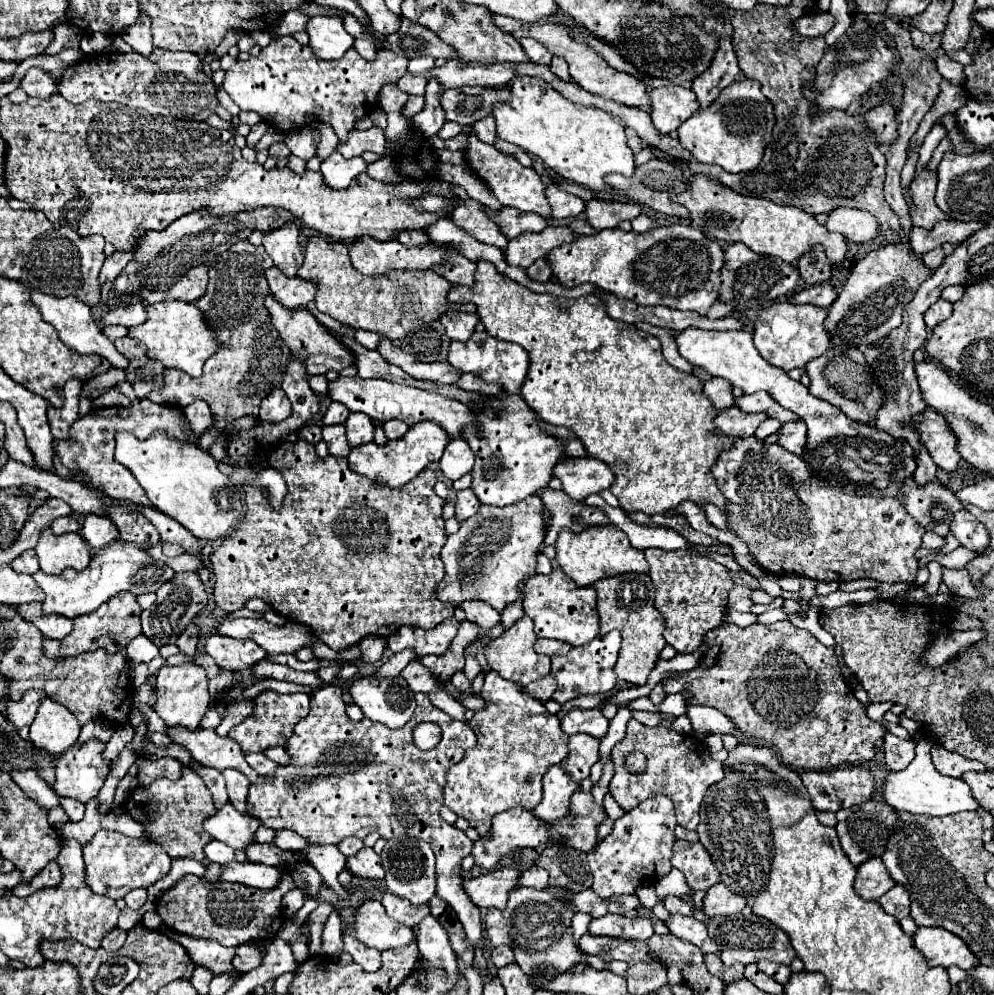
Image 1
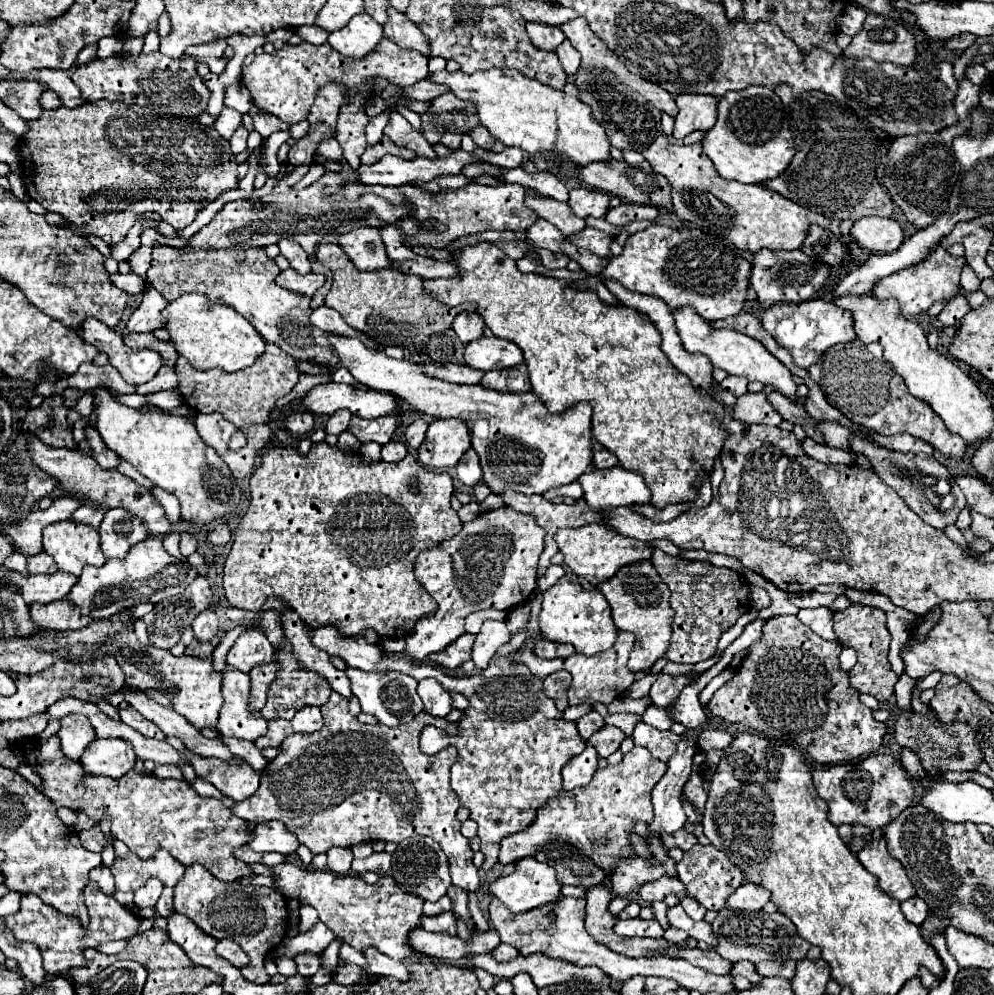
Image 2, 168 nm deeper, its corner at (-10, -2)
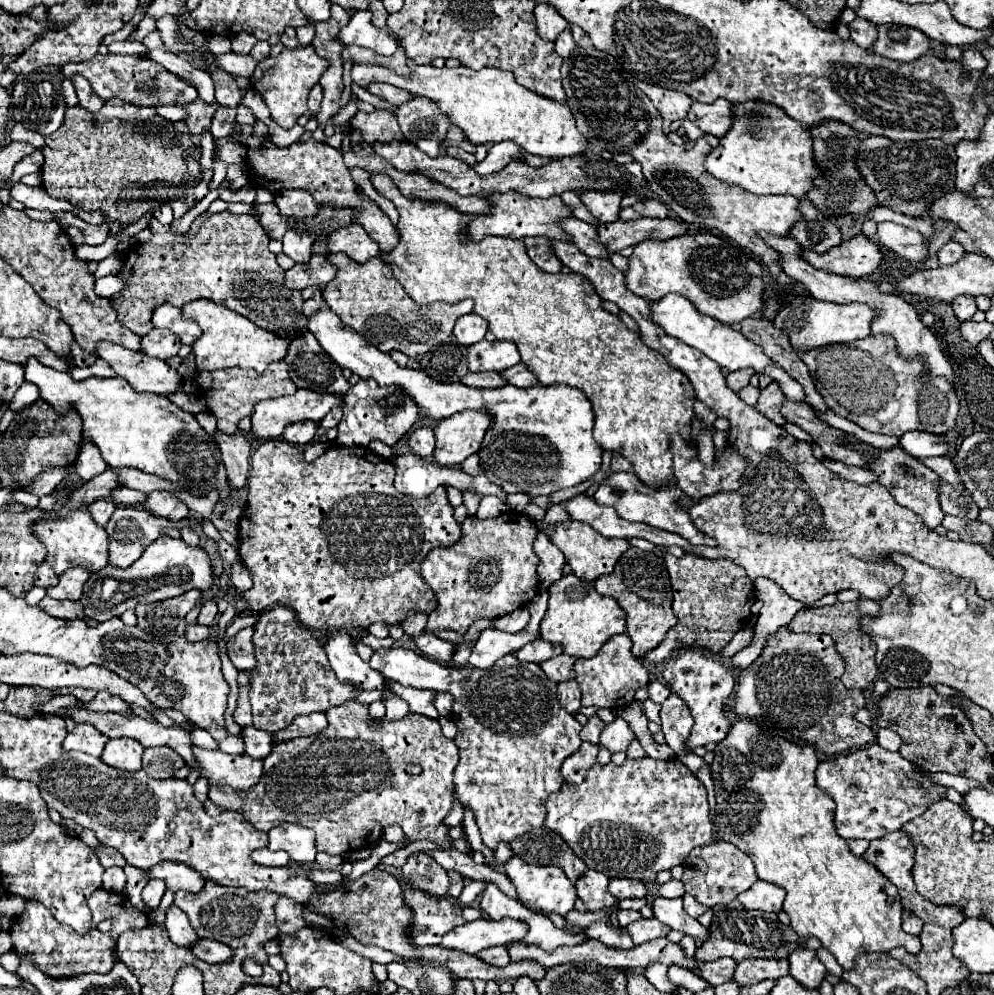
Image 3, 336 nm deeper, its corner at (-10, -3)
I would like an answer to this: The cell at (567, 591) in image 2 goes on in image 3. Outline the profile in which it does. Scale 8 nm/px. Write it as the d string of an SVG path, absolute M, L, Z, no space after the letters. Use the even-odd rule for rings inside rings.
M571 573L563 575L549 587L549 607L541 621L539 633L545 641L559 643L567 655L593 657L601 649L601 643L605 643L601 641L601 619L603 623L609 623L611 635L621 633L621 627L625 627L625 613L617 601L613 597L599 595L593 583L585 583Z

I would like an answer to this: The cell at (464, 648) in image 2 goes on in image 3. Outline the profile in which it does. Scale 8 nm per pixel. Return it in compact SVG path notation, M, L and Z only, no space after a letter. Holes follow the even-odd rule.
M421 633L417 637L413 637L417 647L423 651L423 655L427 655L429 659L433 661L443 661L443 663L449 663L453 659L453 653L455 653L455 643L449 643L449 641L443 641L439 639L437 635L431 635L431 633Z

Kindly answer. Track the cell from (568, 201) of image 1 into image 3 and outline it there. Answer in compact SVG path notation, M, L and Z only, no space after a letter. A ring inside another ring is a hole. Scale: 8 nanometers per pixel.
M585 191L585 193L581 193L583 205L601 223L611 223L611 221L619 219L621 197L623 197L623 193L619 193L619 191Z

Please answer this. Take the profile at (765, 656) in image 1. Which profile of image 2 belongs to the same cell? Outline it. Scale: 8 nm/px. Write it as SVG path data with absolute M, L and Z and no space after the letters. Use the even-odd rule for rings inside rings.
M797 616L767 620L763 626L763 640L751 646L749 656L743 658L735 676L713 694L707 708L727 722L743 724L773 742L803 750L813 762L845 764L851 760L863 760L879 750L883 736L887 734L887 726L873 720L871 710L861 704L857 690L849 686L849 674L839 668L839 654L839 642L819 638L809 626L801 624Z

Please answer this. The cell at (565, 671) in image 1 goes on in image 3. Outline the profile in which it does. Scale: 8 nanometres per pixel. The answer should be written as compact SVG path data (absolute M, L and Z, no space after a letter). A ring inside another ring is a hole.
M625 633L611 637L595 657L577 659L573 669L575 669L575 681L581 687L581 703L585 707L589 705L609 707L609 709L625 707L627 703L633 701L635 691L645 687L649 681L649 671L643 667L639 659L633 657L631 639Z

